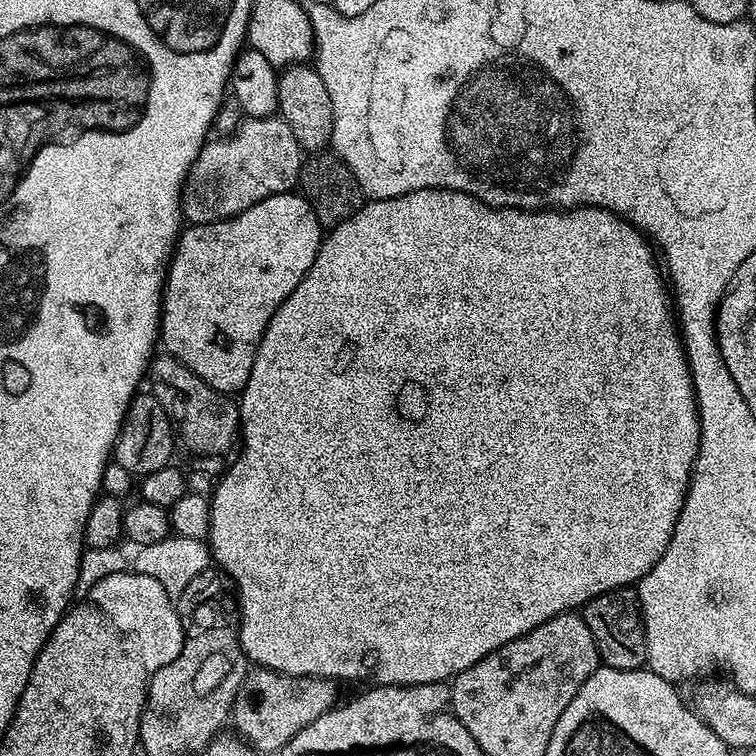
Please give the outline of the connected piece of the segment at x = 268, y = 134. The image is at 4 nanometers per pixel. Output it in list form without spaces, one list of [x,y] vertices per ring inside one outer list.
[[[279,115],[241,119],[240,124],[229,136],[209,139],[198,154],[198,158],[192,163],[192,169],[184,179],[184,188],[180,191],[180,210],[183,219],[189,225],[209,224],[215,220],[225,220],[242,214],[242,210],[250,210],[250,206],[262,202],[262,198],[270,198],[274,194],[289,191],[299,181],[301,163],[301,146],[294,138],[291,126]]]

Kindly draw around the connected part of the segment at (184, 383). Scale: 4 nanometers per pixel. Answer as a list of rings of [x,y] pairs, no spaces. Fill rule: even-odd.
[[[167,354],[153,355],[146,380],[152,383],[151,394],[156,396],[171,420],[179,447],[185,448],[192,455],[193,462],[202,471],[223,473],[226,461],[233,455],[232,447],[235,444],[237,447],[241,435],[237,401],[229,393],[211,388],[206,381],[198,378],[198,374],[194,374],[194,370]]]

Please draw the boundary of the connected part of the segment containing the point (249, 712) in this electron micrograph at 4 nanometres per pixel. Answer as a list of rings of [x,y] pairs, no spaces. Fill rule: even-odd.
[[[253,667],[238,686],[238,694],[232,703],[231,727],[236,727],[233,728],[235,735],[258,754],[279,753],[298,730],[337,707],[336,688],[337,681],[329,680],[327,676],[291,676],[269,668]]]

